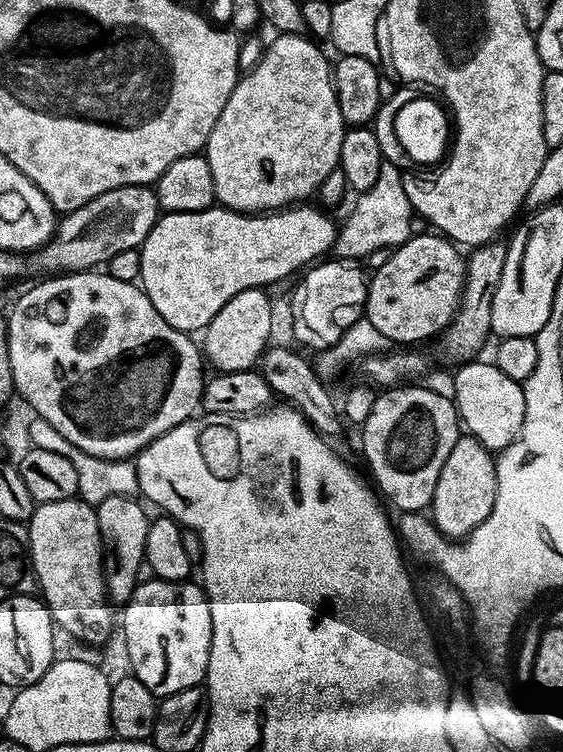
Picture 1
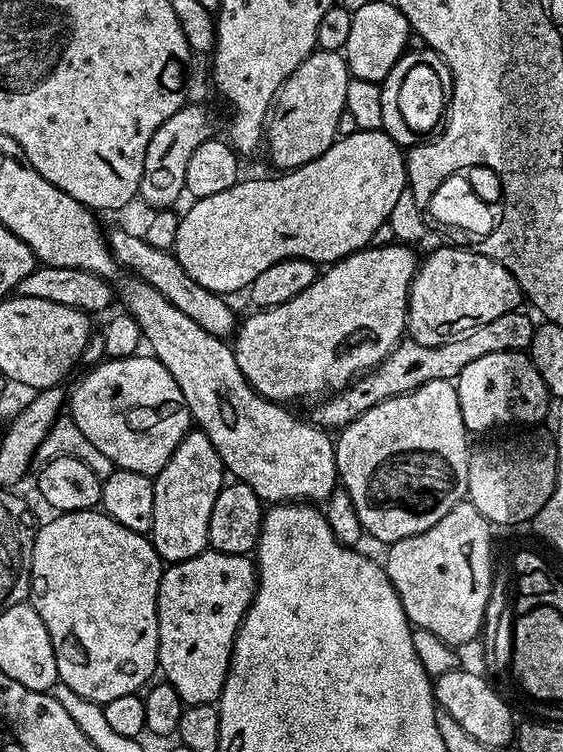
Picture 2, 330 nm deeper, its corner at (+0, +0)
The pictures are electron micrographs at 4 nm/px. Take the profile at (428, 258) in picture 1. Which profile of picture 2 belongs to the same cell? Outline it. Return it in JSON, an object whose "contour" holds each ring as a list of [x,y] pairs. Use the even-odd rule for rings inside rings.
{"contour":[[[436,248],[419,261],[408,295],[406,332],[414,342],[438,346],[521,307],[522,293],[510,270],[468,248]]]}

